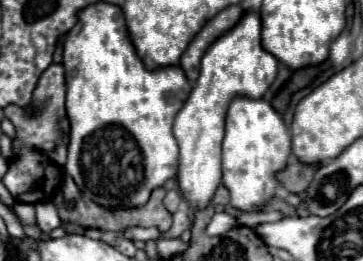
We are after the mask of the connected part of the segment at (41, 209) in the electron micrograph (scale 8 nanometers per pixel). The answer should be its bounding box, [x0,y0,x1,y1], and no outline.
[34,201,62,233]

